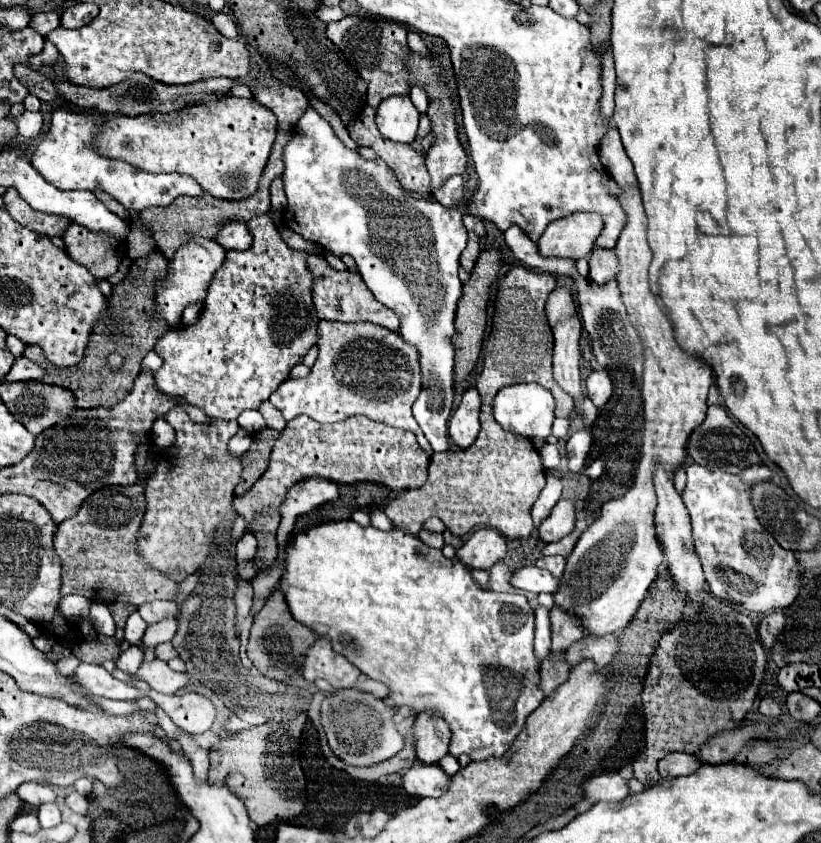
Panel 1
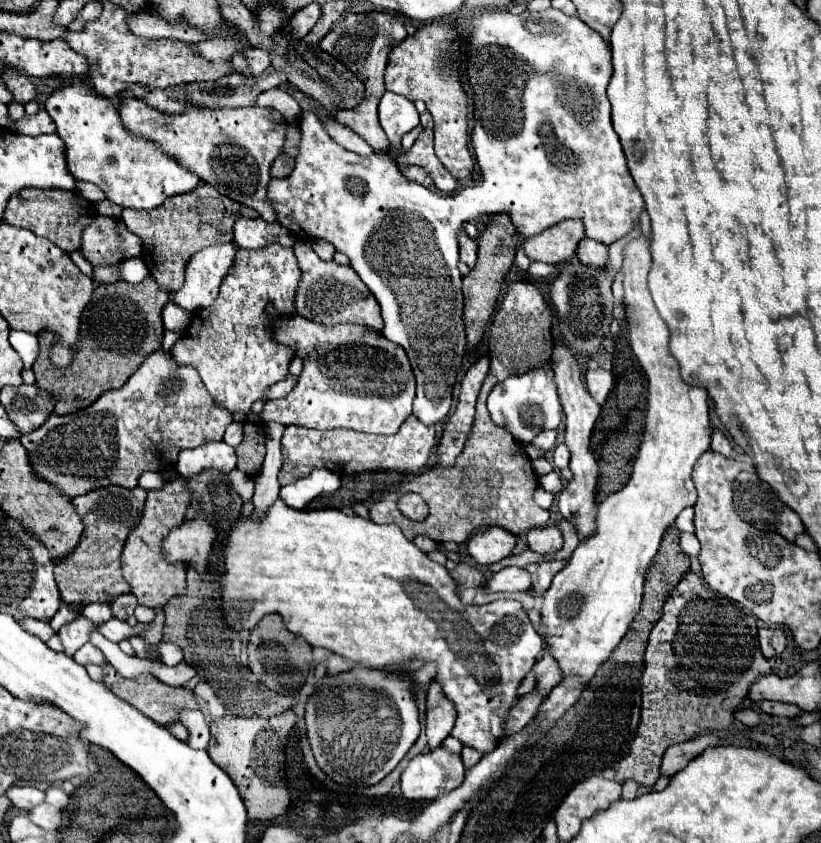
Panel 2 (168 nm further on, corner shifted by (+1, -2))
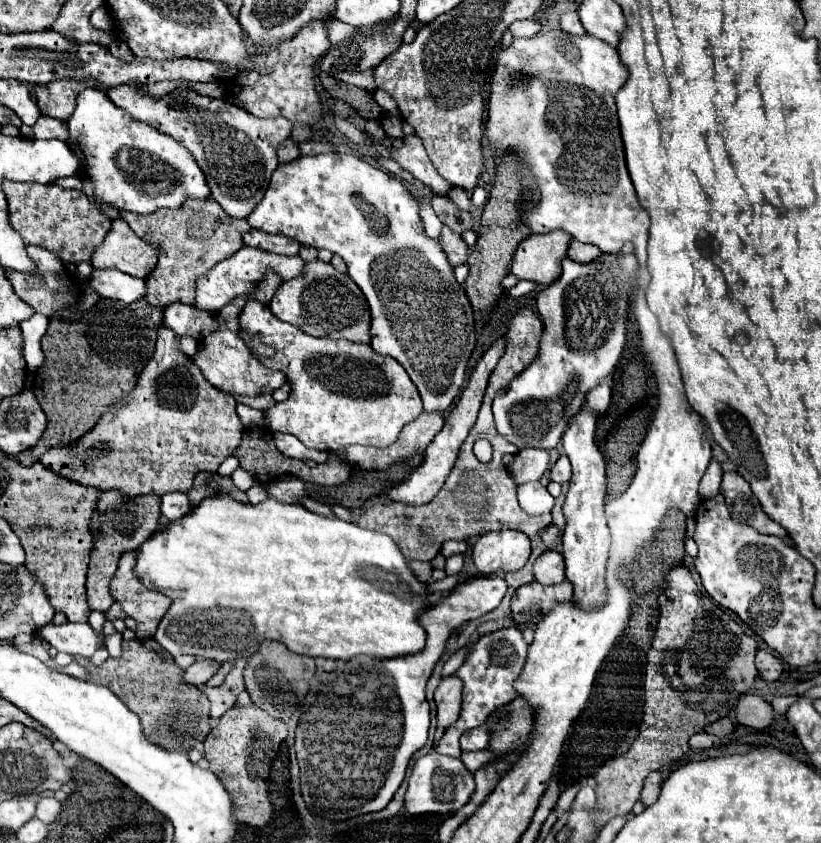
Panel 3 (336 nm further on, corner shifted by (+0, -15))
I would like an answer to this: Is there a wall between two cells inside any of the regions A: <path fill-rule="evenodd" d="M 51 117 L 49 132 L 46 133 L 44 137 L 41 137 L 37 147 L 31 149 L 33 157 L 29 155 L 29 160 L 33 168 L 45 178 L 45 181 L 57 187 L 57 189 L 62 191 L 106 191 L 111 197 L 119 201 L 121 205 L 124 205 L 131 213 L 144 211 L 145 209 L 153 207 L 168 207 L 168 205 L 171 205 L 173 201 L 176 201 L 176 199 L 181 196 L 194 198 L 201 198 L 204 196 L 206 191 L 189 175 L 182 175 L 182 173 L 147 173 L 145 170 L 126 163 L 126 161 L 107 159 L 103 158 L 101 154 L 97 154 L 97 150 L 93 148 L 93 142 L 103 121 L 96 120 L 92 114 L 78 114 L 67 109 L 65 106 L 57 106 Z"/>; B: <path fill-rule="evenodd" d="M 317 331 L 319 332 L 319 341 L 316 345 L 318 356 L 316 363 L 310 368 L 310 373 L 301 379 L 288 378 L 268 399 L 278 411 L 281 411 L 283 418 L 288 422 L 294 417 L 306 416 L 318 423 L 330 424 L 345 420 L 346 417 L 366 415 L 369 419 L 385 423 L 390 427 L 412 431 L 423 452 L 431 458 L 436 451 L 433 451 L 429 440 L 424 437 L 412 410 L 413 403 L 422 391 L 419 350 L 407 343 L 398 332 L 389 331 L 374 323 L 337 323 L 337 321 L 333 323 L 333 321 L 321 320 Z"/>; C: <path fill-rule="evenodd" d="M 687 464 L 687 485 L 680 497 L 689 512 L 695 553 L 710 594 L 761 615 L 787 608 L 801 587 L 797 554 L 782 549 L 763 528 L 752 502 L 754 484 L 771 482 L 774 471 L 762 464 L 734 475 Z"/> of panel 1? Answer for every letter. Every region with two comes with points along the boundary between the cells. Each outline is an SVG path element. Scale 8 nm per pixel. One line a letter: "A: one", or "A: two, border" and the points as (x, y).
A: one
B: one
C: one

